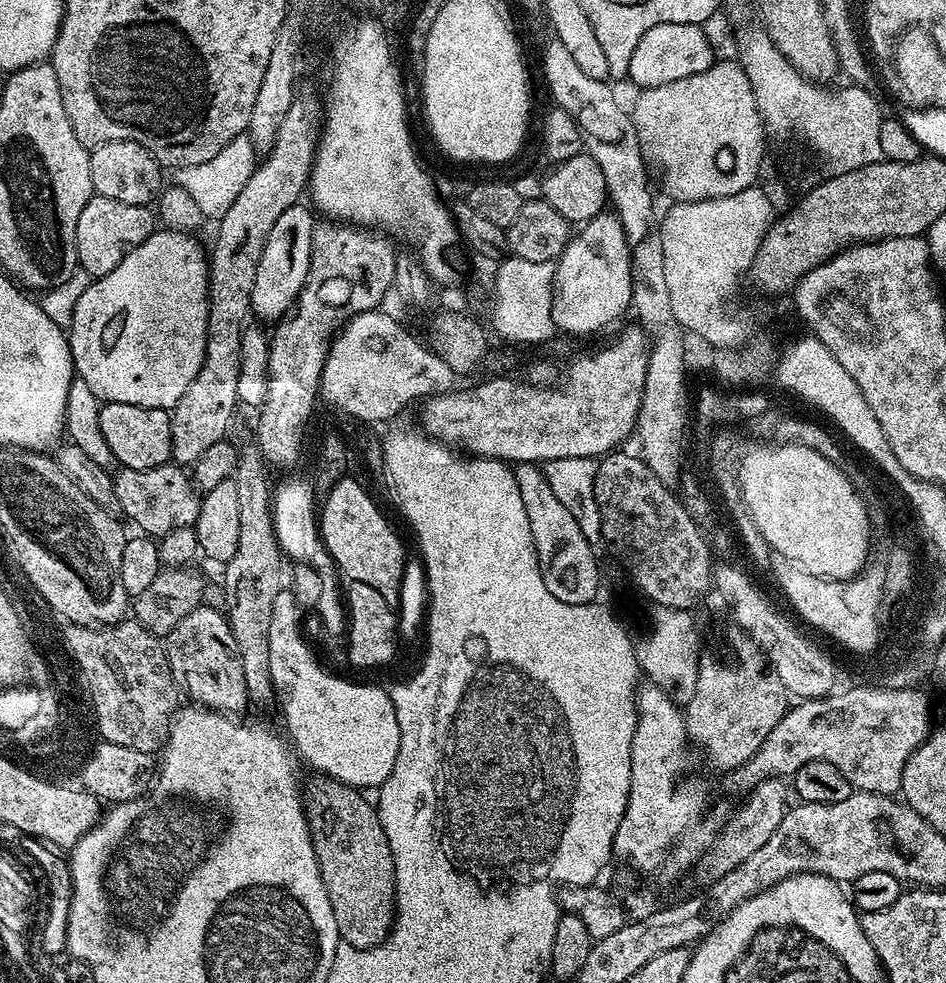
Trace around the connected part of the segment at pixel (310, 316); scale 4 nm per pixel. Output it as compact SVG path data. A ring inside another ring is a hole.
M324 222L328 224L317 223L312 230L312 253L310 254L310 270L306 274L306 282L302 286L300 291L300 297L296 299L294 305L294 311L283 322L275 325L276 333L271 333L268 350L268 385L266 386L266 396L262 405L258 408L260 413L260 421L256 424L255 439L260 445L260 450L264 456L264 463L273 468L284 468L280 470L291 469L292 463L300 456L300 443L304 440L304 423L312 416L312 411L316 408L316 402L318 403L318 397L320 396L320 376L323 374L323 366L327 360L329 348L332 345L332 341L336 339L337 333L341 328L347 324L352 317L358 315L360 312L368 312L372 309L379 309L384 300L384 295L388 291L393 291L396 283L396 258L398 255L398 248L395 248L393 241L389 239L387 235L381 234L376 230L369 230L367 228L361 228L359 226L353 226L343 222Z

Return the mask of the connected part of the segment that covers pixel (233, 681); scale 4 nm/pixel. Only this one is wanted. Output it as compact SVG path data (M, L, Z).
M201 606L195 608L166 638L166 651L168 665L172 671L172 677L182 685L183 691L188 691L188 696L193 705L205 710L215 710L221 714L240 714L244 707L249 707L246 681L243 678L242 662L240 655L235 650L235 638L228 624L227 615L219 608L207 608Z

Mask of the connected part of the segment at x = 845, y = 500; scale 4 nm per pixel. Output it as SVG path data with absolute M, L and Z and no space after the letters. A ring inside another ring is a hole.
M793 442L789 443L753 443L753 448L748 448L744 452L744 457L738 460L740 470L741 488L740 492L744 499L744 507L748 509L749 515L752 516L754 525L761 532L762 538L766 540L771 551L778 557L785 556L788 560L793 560L796 564L804 567L803 571L809 576L823 576L830 580L850 580L853 576L859 576L860 572L868 563L868 546L872 538L872 527L869 524L868 512L865 503L860 499L860 494L856 492L855 486L848 480L846 474L836 464L832 464L821 454L812 449L808 449L802 444Z

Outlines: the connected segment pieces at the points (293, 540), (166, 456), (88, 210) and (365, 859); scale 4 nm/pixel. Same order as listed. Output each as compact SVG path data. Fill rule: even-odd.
M290 472L273 485L271 491L272 516L275 526L275 534L281 551L293 559L295 563L310 566L321 575L335 571L333 556L326 550L323 536L320 535L318 517L318 496L314 486L309 480Z
M114 402L101 407L100 422L102 434L114 454L117 465L134 470L150 470L172 460L172 417L169 409Z
M93 194L86 206L82 206L78 230L74 230L79 271L93 278L110 274L110 270L114 270L114 266L118 266L118 262L130 254L130 250L146 242L146 238L150 238L157 228L157 217L149 205L118 202L114 198Z
M332 777L314 778L305 783L302 792L304 816L308 820L314 854L318 858L324 889L330 898L334 922L338 922L341 941L355 948L377 948L387 940L396 919L396 875L390 842L386 842L386 830L382 830L375 803L371 799L368 801L361 789L352 788Z

